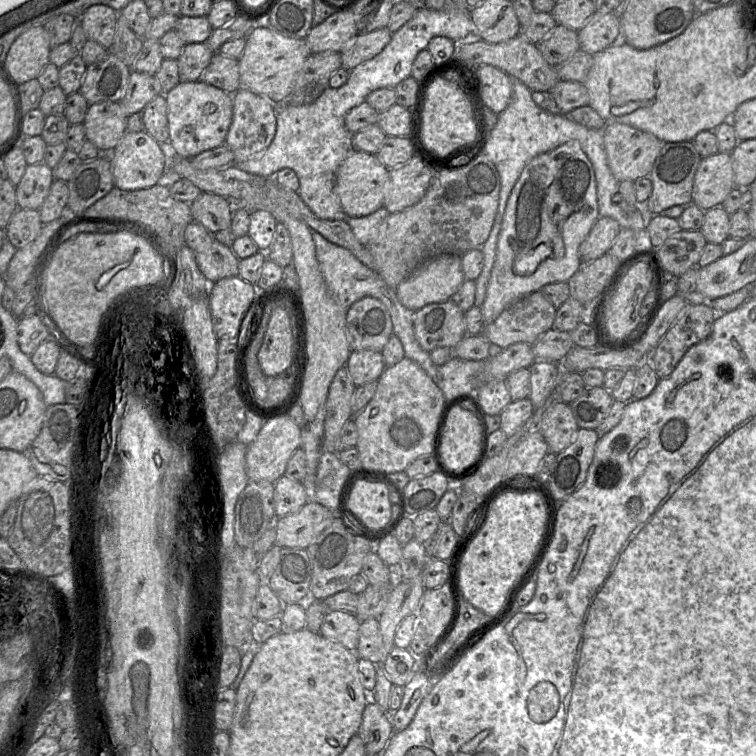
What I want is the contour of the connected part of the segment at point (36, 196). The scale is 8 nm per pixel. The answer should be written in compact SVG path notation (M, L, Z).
M44 162L28 165L16 186L18 208L39 210L54 180L53 170Z

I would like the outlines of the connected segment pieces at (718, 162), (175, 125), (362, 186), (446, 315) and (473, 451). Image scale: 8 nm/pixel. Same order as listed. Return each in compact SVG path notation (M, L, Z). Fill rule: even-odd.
M731 153L703 157L694 176L692 204L703 211L721 206L734 187Z
M180 81L165 93L169 139L165 148L174 157L193 158L225 144L233 116L233 94L197 81Z
M352 149L336 172L335 193L343 210L349 216L363 217L383 207L389 170L375 154Z
M452 300L416 311L414 333L419 345L427 352L438 347L454 349L467 335L464 314Z
M454 407L448 415L442 445L444 468L455 476L466 474L478 461L480 432L475 417Z

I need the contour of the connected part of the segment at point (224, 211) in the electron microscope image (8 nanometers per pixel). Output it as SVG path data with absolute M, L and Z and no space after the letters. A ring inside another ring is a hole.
M202 192L190 206L193 221L201 224L211 234L230 229L234 206L228 198Z

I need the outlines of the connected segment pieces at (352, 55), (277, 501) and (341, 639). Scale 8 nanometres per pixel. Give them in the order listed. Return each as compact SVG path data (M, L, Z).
M381 28L367 33L359 33L340 53L342 67L351 71L360 63L378 55L389 43L392 32Z
M281 476L274 483L274 511L277 518L298 512L307 503L302 482Z
M331 611L325 616L319 633L351 651L356 651L359 627L360 621L355 615L344 611Z

